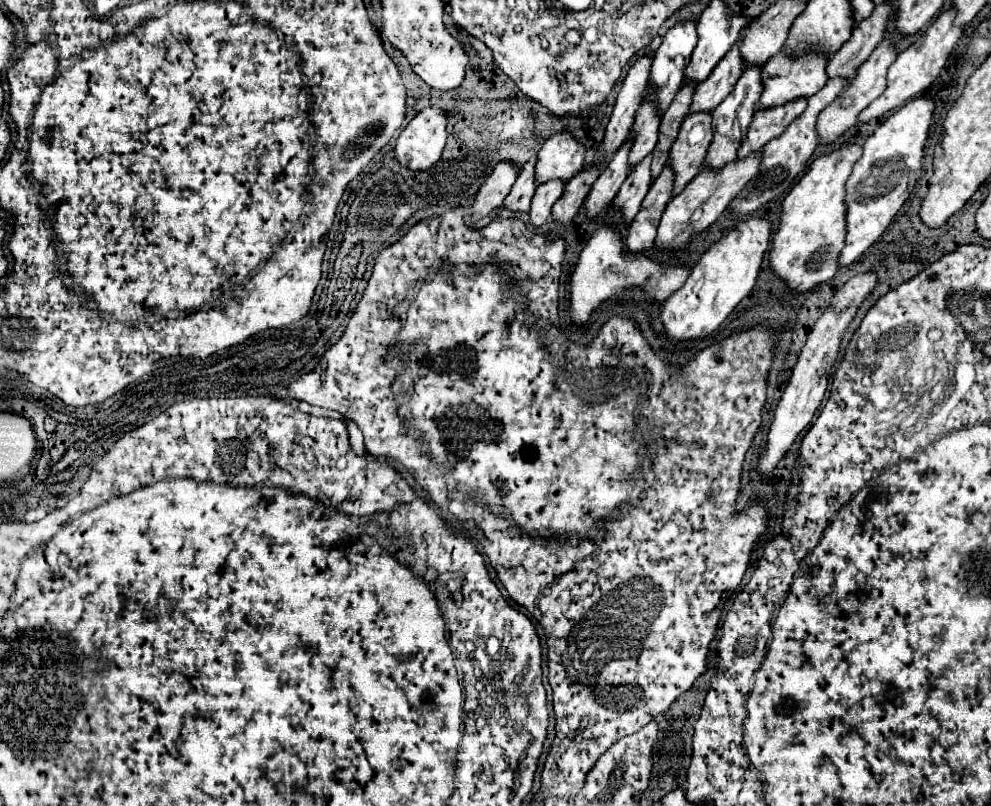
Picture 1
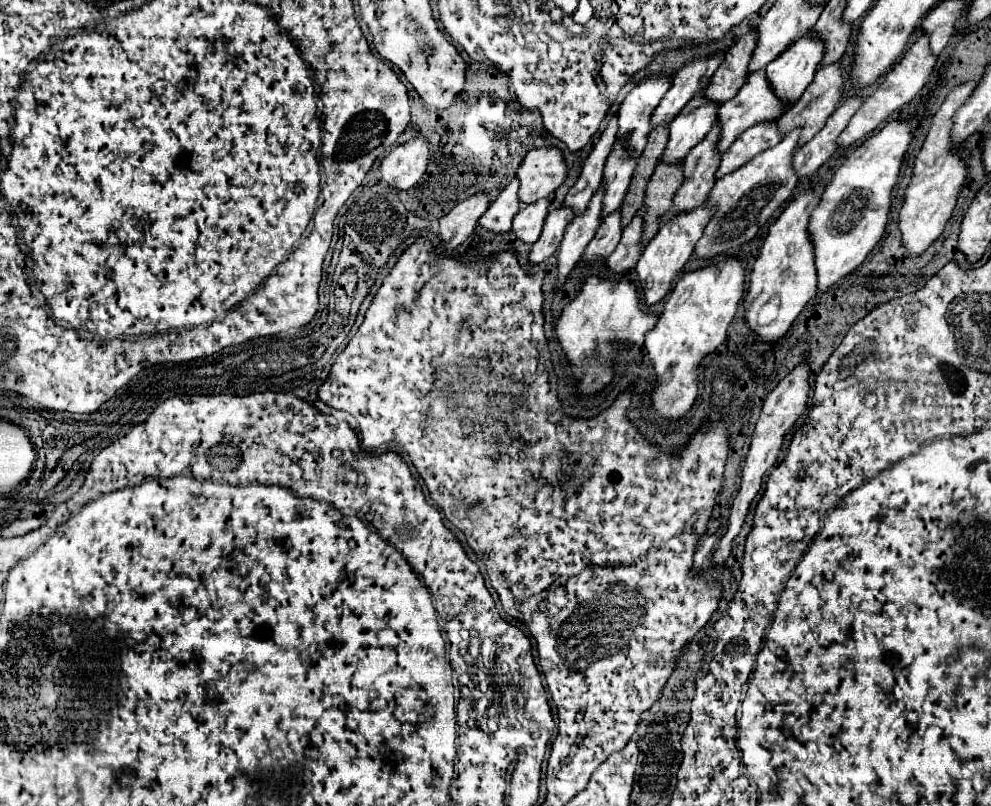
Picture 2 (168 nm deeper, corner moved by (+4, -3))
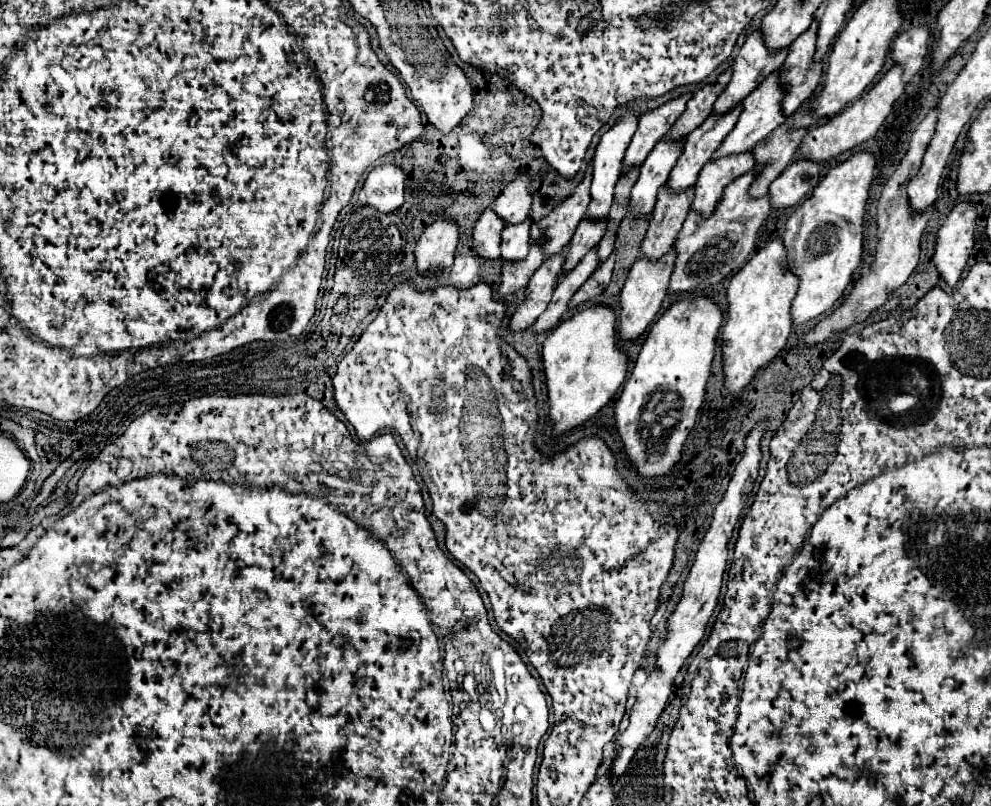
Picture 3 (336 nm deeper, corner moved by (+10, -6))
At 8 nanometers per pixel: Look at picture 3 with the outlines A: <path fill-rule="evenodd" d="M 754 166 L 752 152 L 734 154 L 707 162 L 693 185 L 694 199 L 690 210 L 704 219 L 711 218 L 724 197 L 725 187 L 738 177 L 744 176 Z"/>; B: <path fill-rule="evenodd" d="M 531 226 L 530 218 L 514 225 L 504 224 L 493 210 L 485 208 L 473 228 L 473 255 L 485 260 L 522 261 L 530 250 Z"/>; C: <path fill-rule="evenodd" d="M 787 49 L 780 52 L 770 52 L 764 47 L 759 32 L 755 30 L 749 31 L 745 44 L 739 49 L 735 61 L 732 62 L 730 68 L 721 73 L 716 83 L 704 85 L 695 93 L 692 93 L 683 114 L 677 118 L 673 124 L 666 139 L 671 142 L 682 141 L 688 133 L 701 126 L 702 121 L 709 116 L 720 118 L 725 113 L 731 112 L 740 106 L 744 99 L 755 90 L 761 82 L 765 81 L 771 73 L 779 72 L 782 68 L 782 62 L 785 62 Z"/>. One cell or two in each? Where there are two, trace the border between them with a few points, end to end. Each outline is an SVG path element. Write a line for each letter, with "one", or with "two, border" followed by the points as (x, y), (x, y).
A: one
B: two, border (505, 224), (500, 230), (499, 235), (499, 252), (501, 257)
C: two, border (730, 68), (728, 82), (714, 101), (709, 113), (710, 115)

